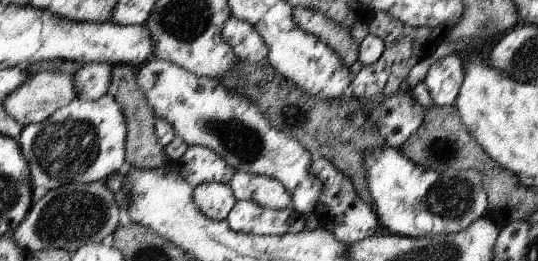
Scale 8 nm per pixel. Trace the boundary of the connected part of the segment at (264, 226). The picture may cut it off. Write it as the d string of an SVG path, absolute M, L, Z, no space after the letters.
M238 201L226 222L235 233L247 235L280 236L288 233L301 233L306 230L303 214L289 205L283 209L269 209L254 201Z

